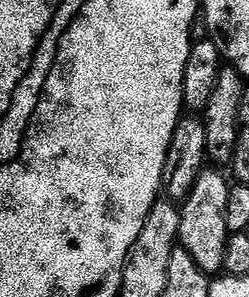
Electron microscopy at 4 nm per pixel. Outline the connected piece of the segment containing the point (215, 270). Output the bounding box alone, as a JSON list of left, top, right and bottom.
[178,166,232,274]

